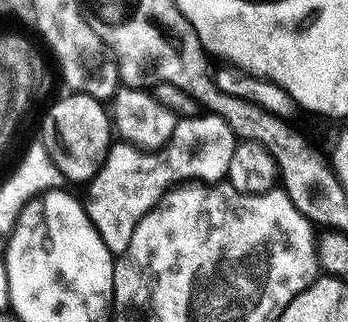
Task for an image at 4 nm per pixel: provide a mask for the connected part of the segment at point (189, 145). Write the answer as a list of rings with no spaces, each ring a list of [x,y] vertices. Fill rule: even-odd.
[[[213,113],[178,119],[171,139],[158,150],[142,150],[130,142],[115,142],[84,194],[86,212],[104,245],[108,245],[115,257],[122,255],[128,249],[128,241],[132,241],[138,222],[171,187],[187,181],[209,185],[225,180],[235,146],[234,130]]]

